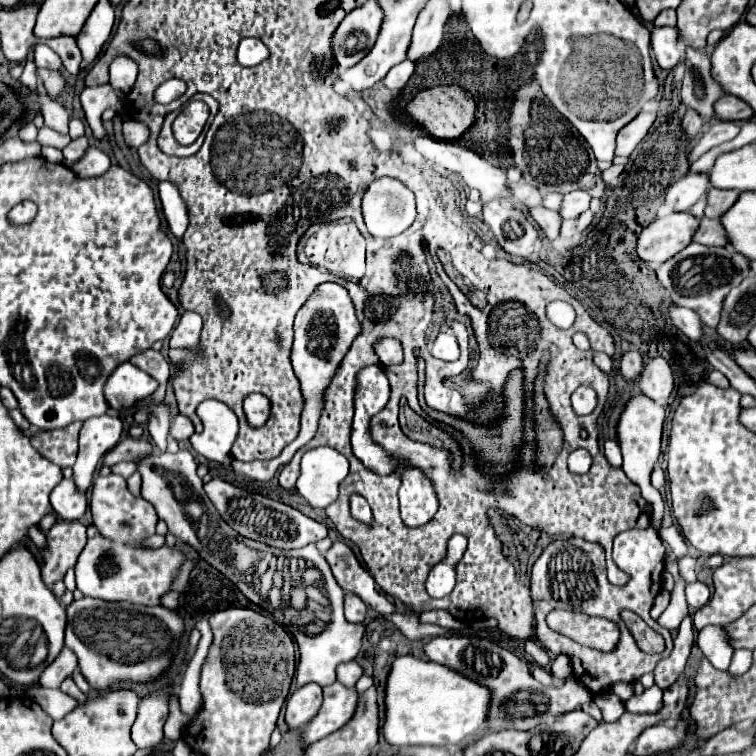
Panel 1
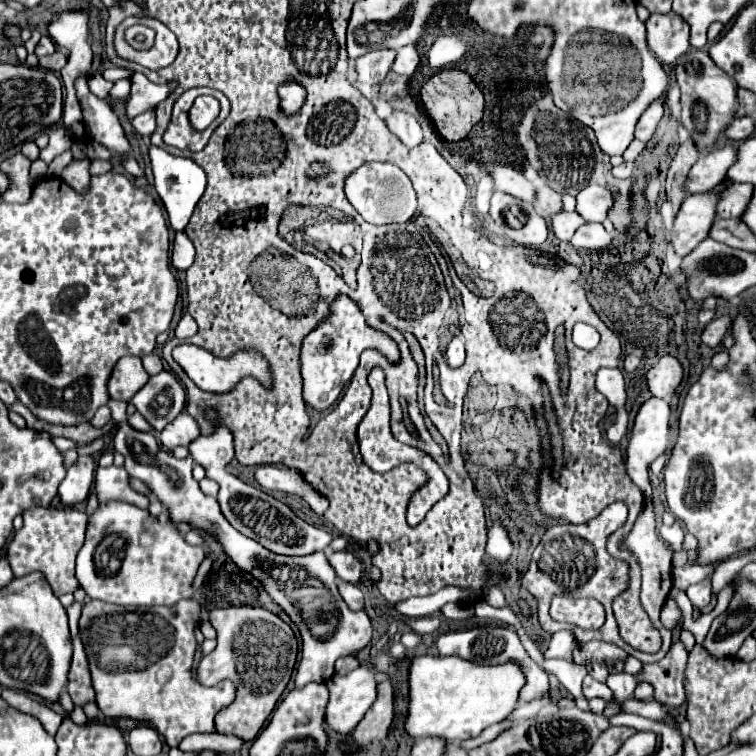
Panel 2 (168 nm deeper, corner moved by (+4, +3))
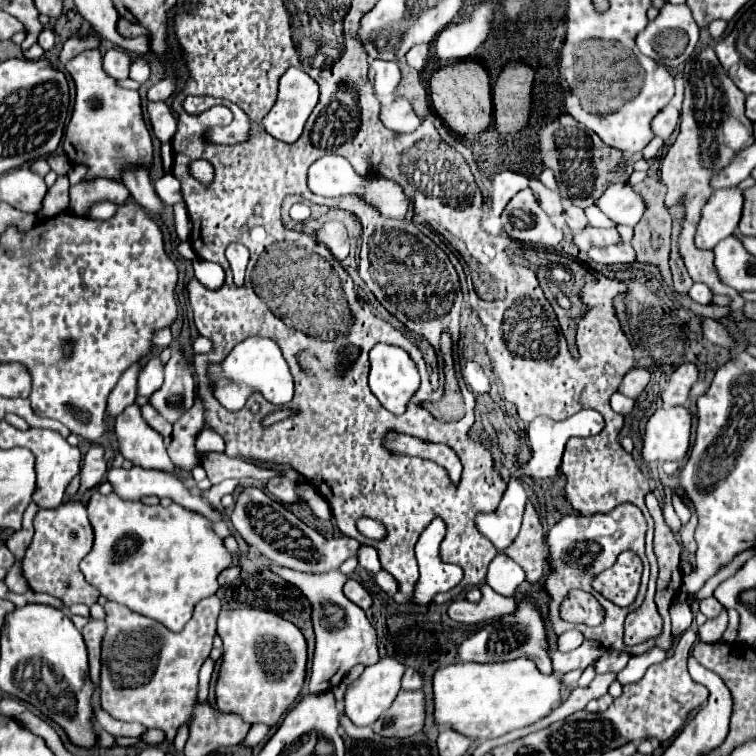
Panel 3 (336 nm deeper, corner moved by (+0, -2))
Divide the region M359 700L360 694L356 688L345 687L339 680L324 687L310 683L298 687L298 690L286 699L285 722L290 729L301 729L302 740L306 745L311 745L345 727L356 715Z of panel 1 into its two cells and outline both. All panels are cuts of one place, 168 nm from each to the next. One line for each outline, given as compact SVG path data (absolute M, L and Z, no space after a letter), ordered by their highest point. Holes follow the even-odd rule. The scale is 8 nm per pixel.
M339 680L322 687L323 702L315 718L301 726L302 740L311 745L345 727L358 708L360 694L356 688L345 687Z
M310 683L306 686L298 687L296 692L293 692L286 699L285 722L290 729L301 729L301 726L308 725L315 716L317 716L323 702L322 687L316 683Z

